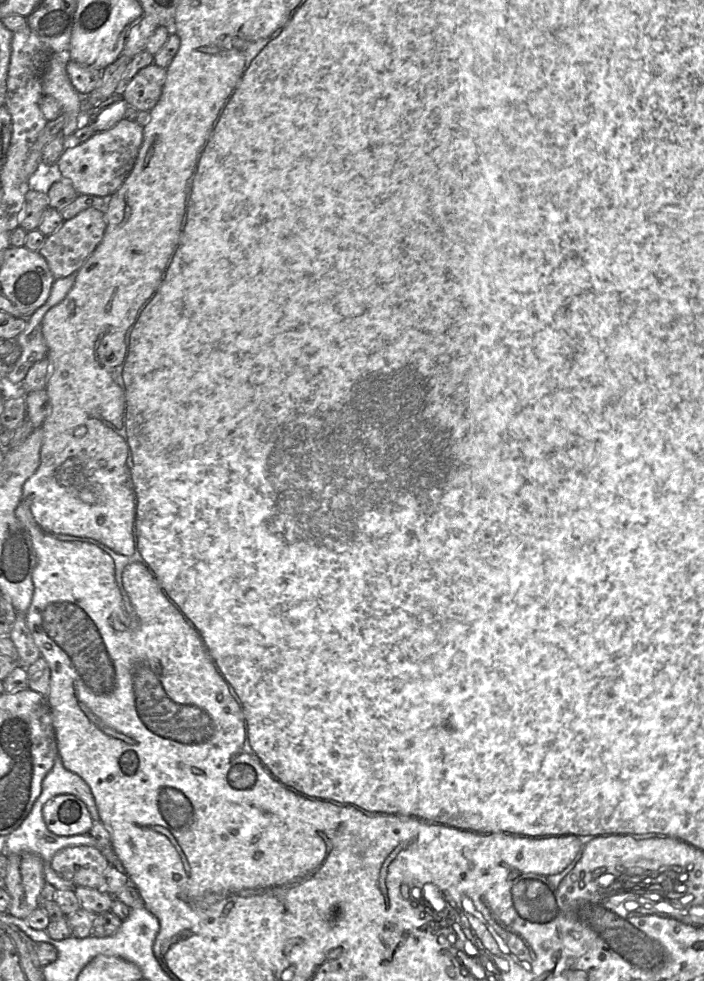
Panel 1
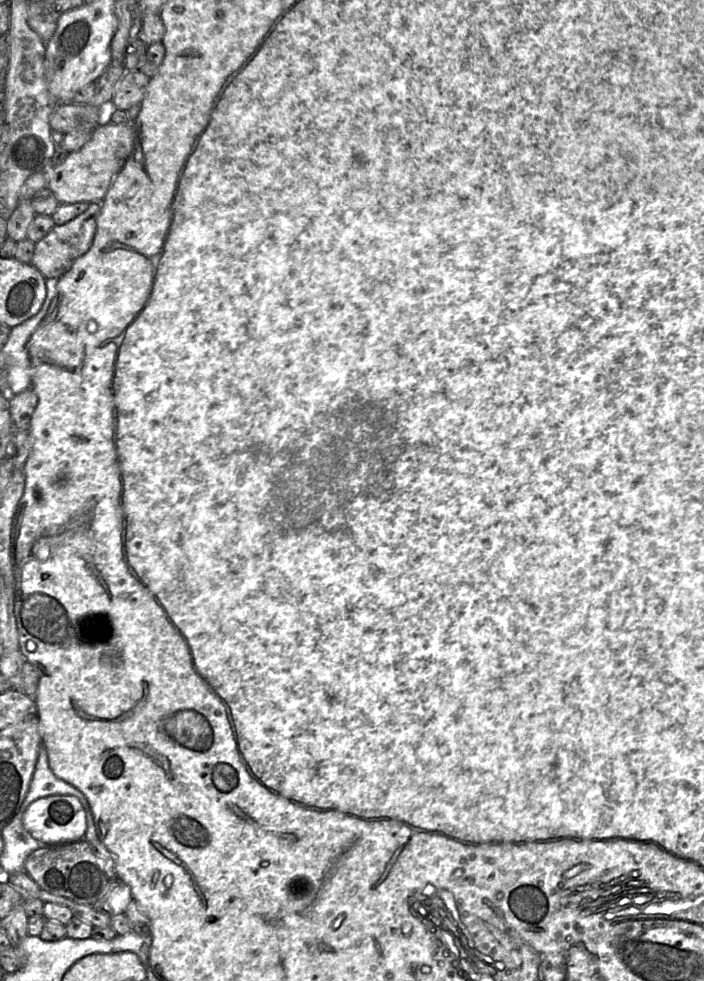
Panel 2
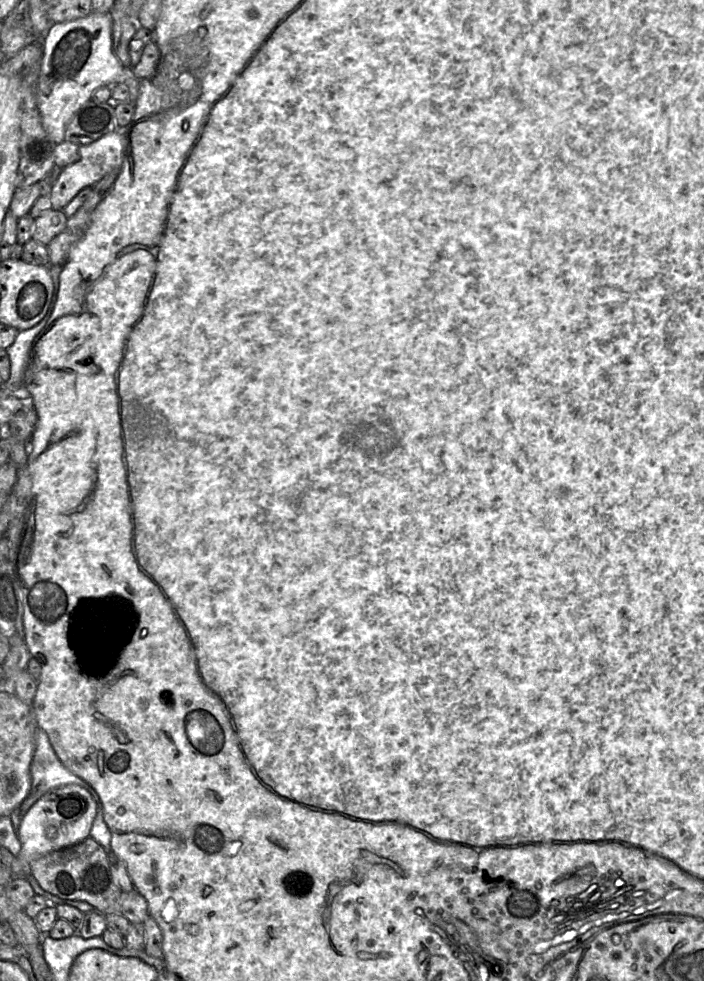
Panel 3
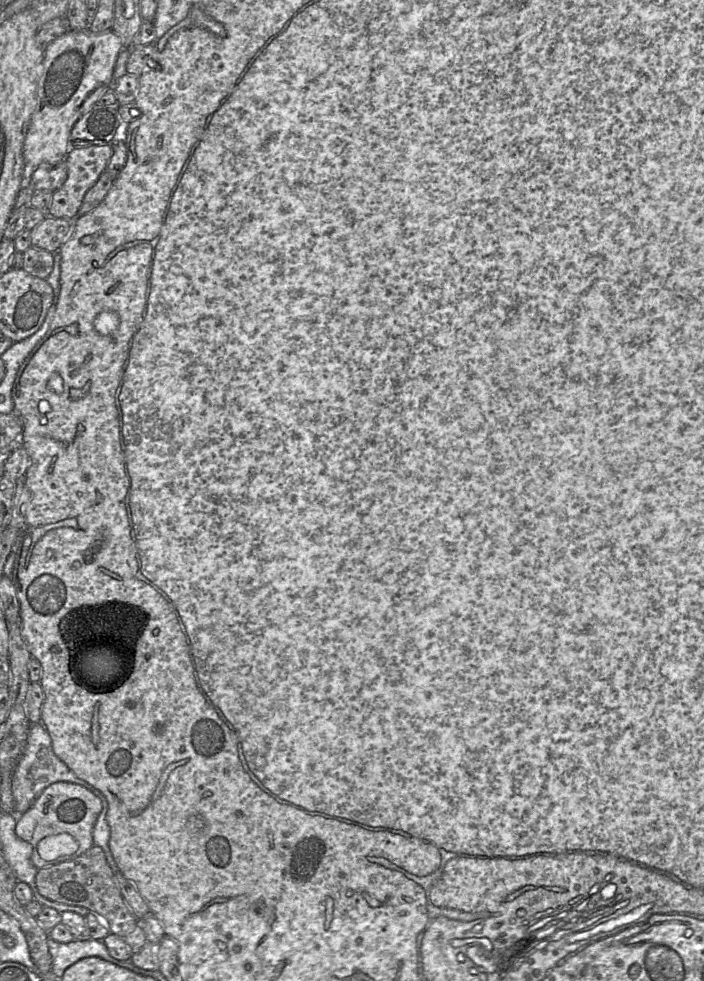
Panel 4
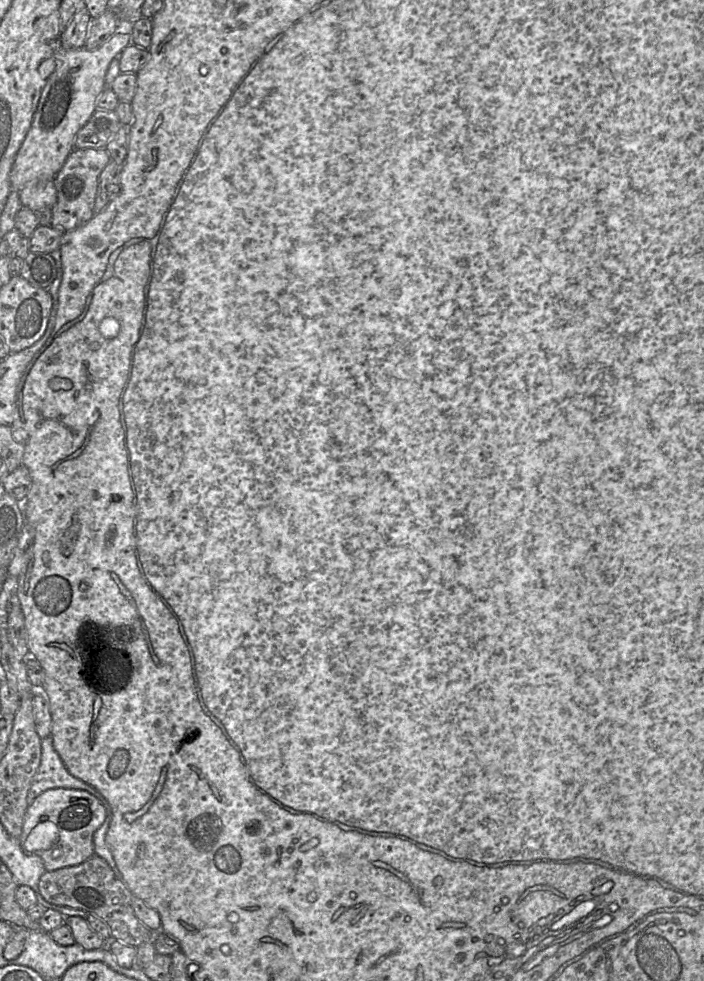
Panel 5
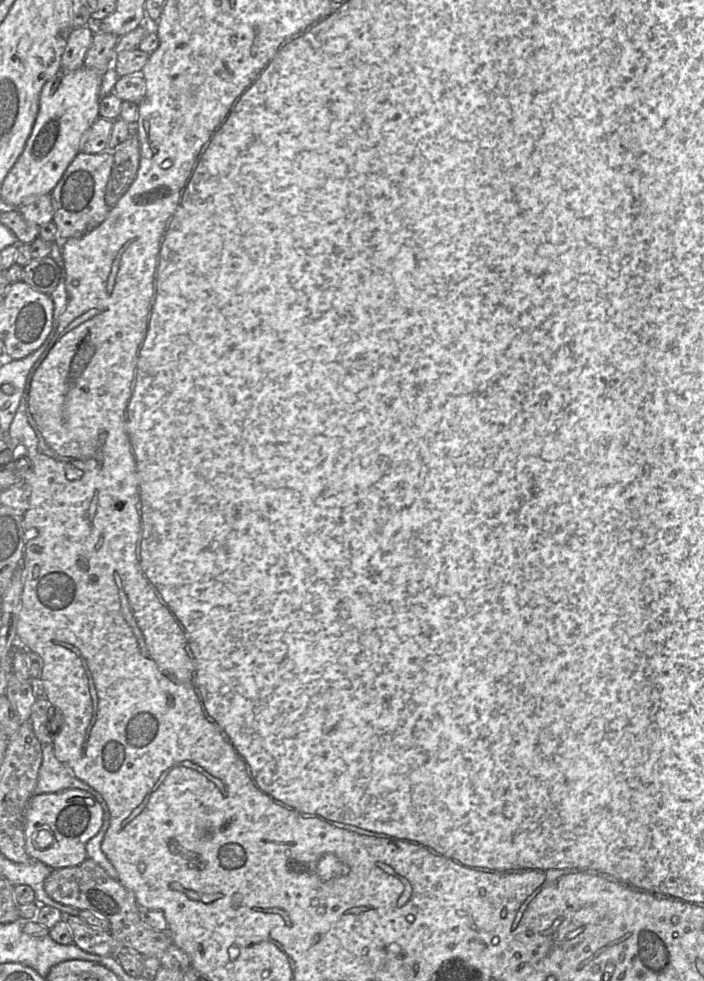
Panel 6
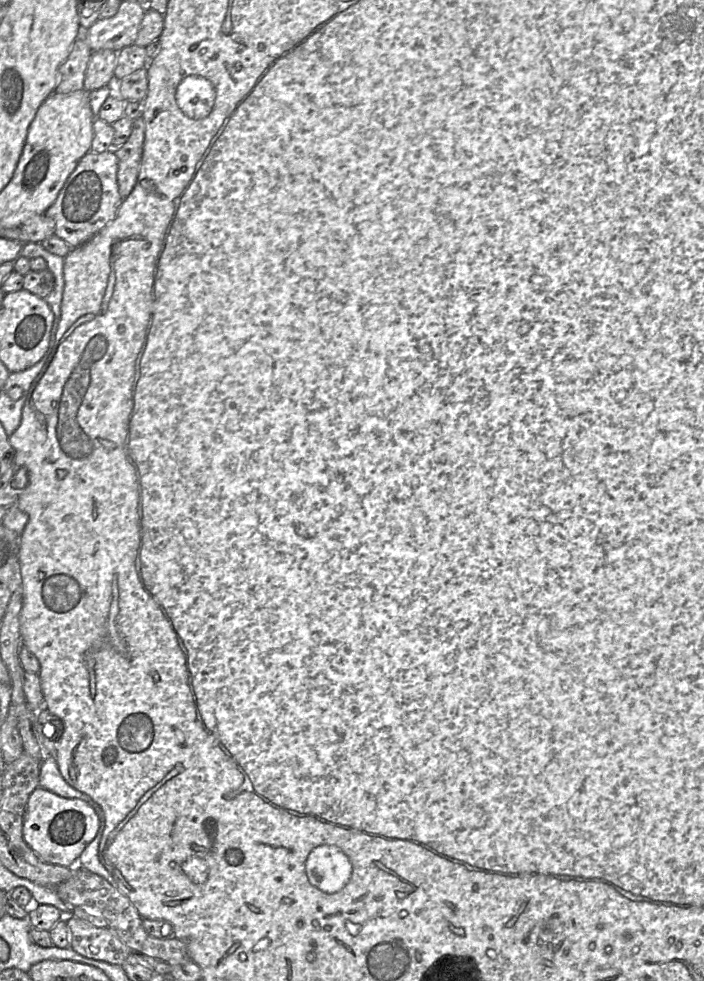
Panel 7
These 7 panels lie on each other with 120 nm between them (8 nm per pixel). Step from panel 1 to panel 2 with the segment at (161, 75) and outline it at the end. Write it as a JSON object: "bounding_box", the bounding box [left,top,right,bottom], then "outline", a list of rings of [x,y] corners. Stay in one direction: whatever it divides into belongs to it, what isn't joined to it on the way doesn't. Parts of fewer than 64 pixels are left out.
{"bounding_box":[112,69,150,110],"outline":[[[139,69],[127,71],[116,87],[112,107],[128,110],[132,106],[141,103],[147,92],[150,79]]]}

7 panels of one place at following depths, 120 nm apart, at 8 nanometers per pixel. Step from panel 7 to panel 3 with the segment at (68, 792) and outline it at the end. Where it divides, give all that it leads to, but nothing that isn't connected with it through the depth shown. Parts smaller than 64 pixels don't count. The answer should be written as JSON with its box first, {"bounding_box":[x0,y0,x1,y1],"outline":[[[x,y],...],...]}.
{"bounding_box":[10,727,101,832],"outline":[[[39,727],[35,733],[35,749],[30,765],[31,787],[27,797],[10,815],[13,828],[18,832],[21,819],[30,807],[50,790],[69,784],[85,788],[96,804],[101,803],[96,790],[86,781],[71,773],[58,759],[47,734]]]}

